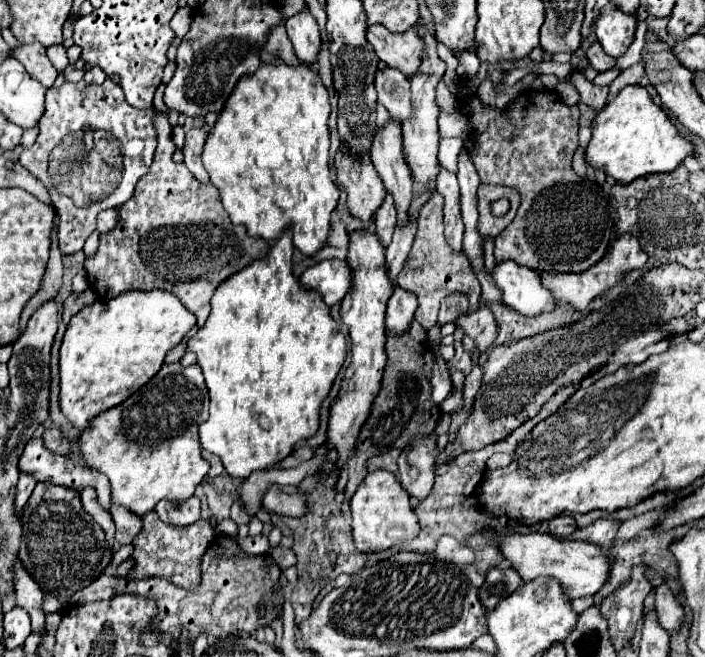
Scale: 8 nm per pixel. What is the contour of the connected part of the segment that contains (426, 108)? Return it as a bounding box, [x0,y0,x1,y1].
[402,19,446,189]

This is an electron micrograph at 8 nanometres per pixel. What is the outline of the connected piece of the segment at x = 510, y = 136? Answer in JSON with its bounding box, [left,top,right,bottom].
[458,89,612,273]

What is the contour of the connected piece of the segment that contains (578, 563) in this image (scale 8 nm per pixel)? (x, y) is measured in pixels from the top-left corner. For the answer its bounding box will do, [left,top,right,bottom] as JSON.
[480,527,610,599]

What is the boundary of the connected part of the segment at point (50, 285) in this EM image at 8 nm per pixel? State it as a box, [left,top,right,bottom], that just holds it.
[19,215,62,333]

